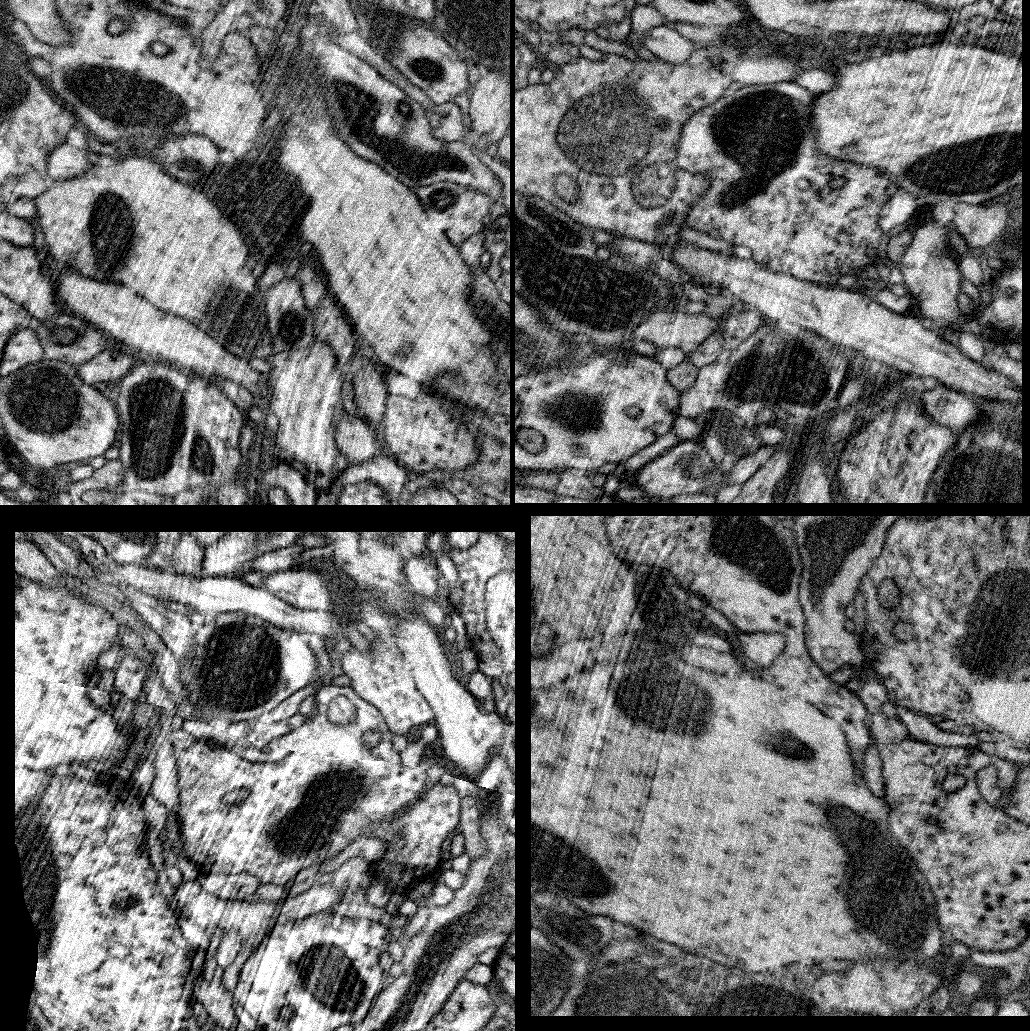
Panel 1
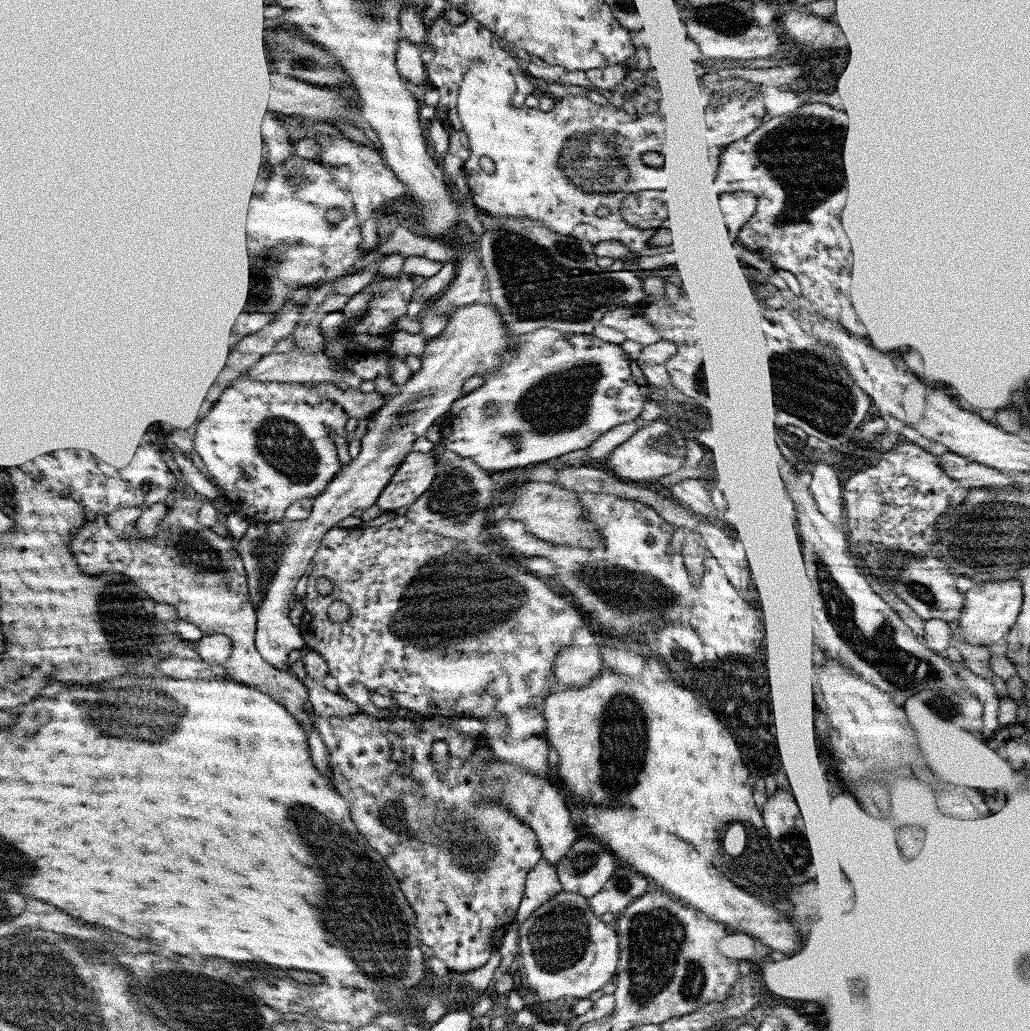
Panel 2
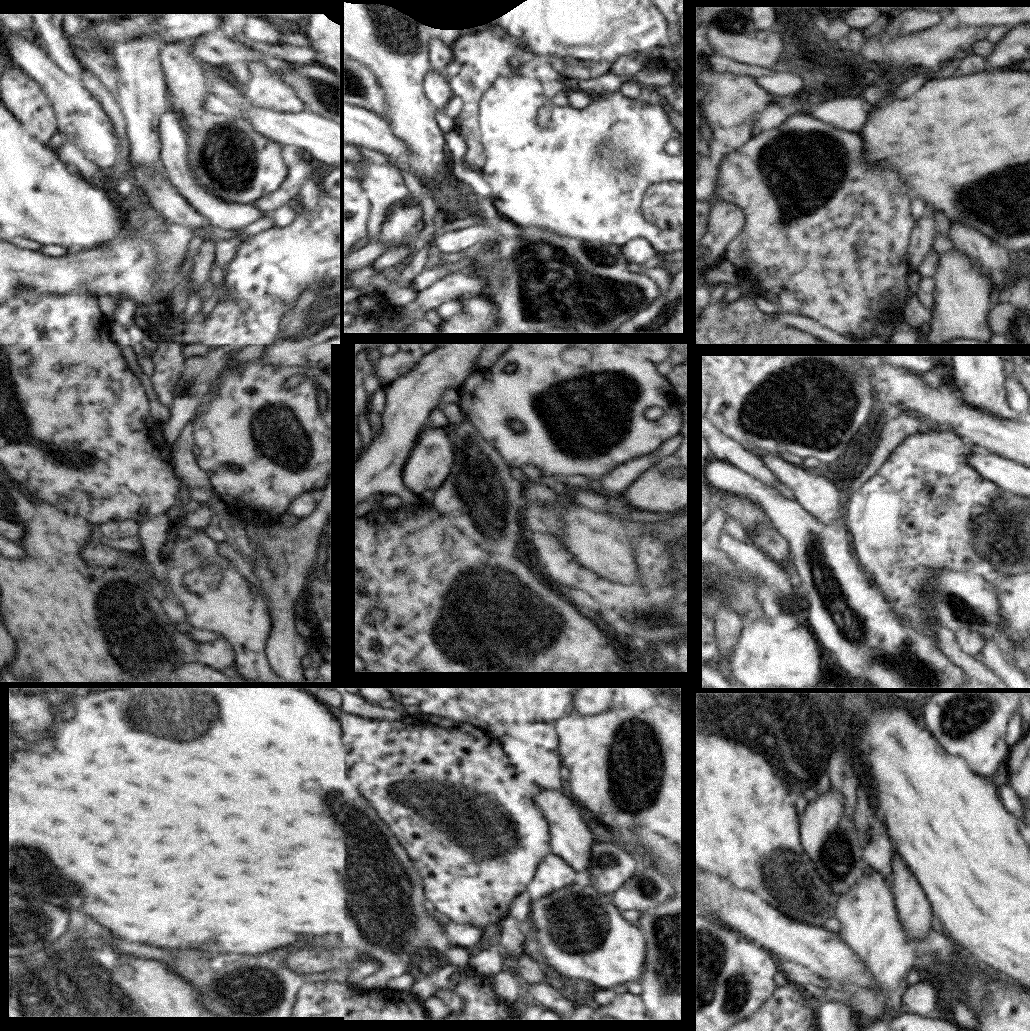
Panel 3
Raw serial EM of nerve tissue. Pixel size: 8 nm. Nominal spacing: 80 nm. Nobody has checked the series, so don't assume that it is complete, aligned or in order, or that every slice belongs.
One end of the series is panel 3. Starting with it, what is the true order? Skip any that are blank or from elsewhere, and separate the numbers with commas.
3, 2, 1

